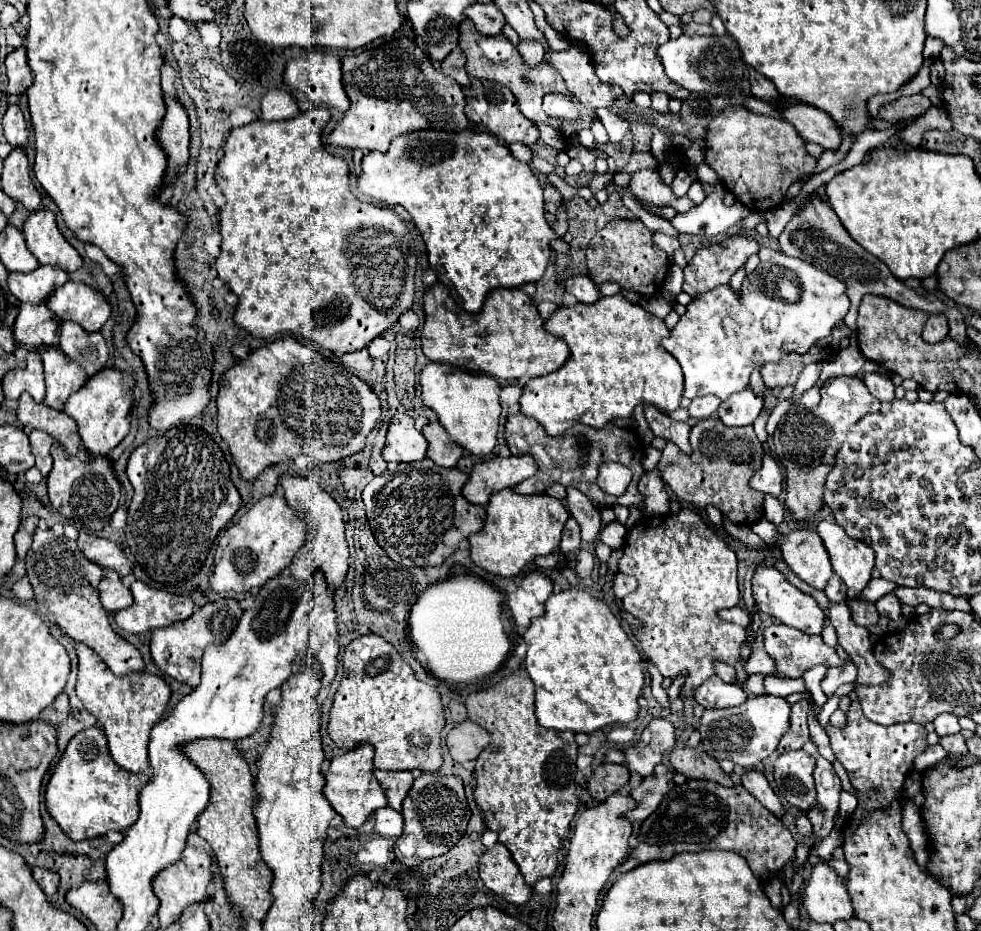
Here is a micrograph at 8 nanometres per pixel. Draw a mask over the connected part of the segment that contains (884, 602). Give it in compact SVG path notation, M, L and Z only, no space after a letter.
M885 594L881 600L877 600L877 610L881 616L887 616L889 620L901 620L903 612L901 612L901 602L895 594Z

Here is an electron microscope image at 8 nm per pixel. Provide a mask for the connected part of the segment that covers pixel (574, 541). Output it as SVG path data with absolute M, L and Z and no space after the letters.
M569 518L563 530L563 540L561 540L561 552L563 554L573 554L579 550L581 544L581 534L579 534L579 524L575 518Z

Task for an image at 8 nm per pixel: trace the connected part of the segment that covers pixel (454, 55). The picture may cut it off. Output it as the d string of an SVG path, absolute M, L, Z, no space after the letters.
M459 46L441 62L441 70L449 78L453 78L457 84L469 86L469 74L465 70L465 54L463 54L463 50Z

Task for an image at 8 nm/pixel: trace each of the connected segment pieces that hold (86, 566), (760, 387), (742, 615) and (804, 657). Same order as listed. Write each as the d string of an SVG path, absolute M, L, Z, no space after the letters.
M35 530L33 544L25 558L27 564L27 578L35 590L35 600L47 608L53 616L53 622L61 626L61 630L77 642L87 644L115 674L129 674L135 670L145 670L145 662L139 650L123 640L109 624L109 616L99 602L99 582L103 570L89 562L81 550L77 548L75 540L67 540L65 536L55 536L51 530Z
M755 369L752 372L750 376L749 387L753 392L755 392L755 394L757 394L763 399L763 396L765 394L765 390L767 390L767 387L765 386L762 380L762 376L759 372L760 372L759 369Z
M739 606L729 608L729 610L721 610L721 612L719 612L719 616L721 616L723 620L729 620L729 622L739 624L739 626L743 626L743 628L749 624L749 614L747 614L745 610L741 610Z
M771 624L769 628L765 628L763 632L763 644L767 654L775 660L775 676L779 678L801 678L805 670L817 666L817 664L825 664L825 666L841 666L843 660L837 656L835 648L825 646L821 636L809 636L801 630L793 630L785 624Z

